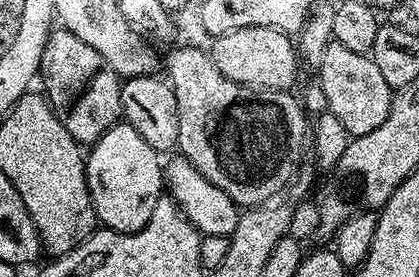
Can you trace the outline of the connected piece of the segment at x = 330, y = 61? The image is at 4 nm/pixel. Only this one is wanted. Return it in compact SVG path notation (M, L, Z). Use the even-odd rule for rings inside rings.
M332 41L322 55L322 64L318 71L318 85L322 88L322 93L326 96L328 112L332 113L342 122L346 132L352 137L366 136L366 132L374 132L374 128L382 128L386 116L390 116L394 91L390 84L386 84L386 79L382 77L382 72L378 64L367 54L359 54L350 48L345 48L343 44Z

